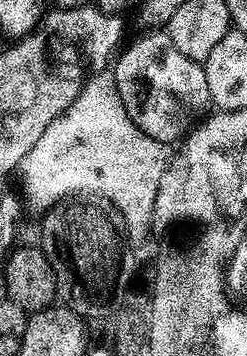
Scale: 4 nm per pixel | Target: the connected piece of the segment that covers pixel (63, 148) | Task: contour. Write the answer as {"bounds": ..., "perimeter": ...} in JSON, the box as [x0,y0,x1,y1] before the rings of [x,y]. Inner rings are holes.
{"bounds":[20,78,168,245],"perimeter":[[[87,78],[84,94],[72,101],[65,112],[57,115],[20,164],[25,206],[45,213],[75,193],[104,197],[120,213],[126,227],[126,238],[138,245],[155,226],[156,189],[168,162],[167,144],[148,137],[128,117],[118,100],[113,78]]]}

